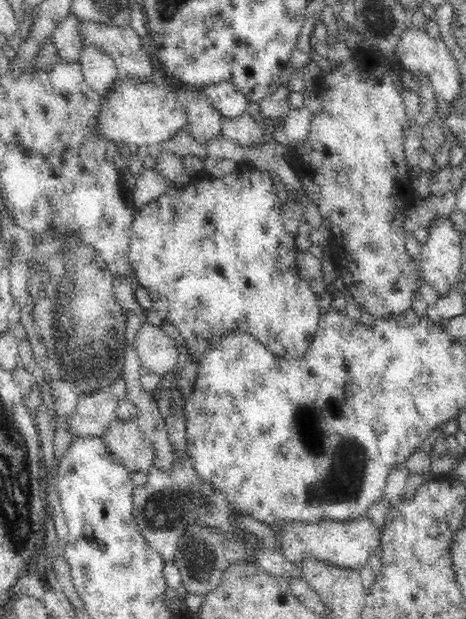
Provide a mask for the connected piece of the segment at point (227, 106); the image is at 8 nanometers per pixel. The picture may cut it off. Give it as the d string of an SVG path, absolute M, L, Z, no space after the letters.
M224 81L205 85L202 90L224 118L234 119L247 111L249 99L233 83Z

